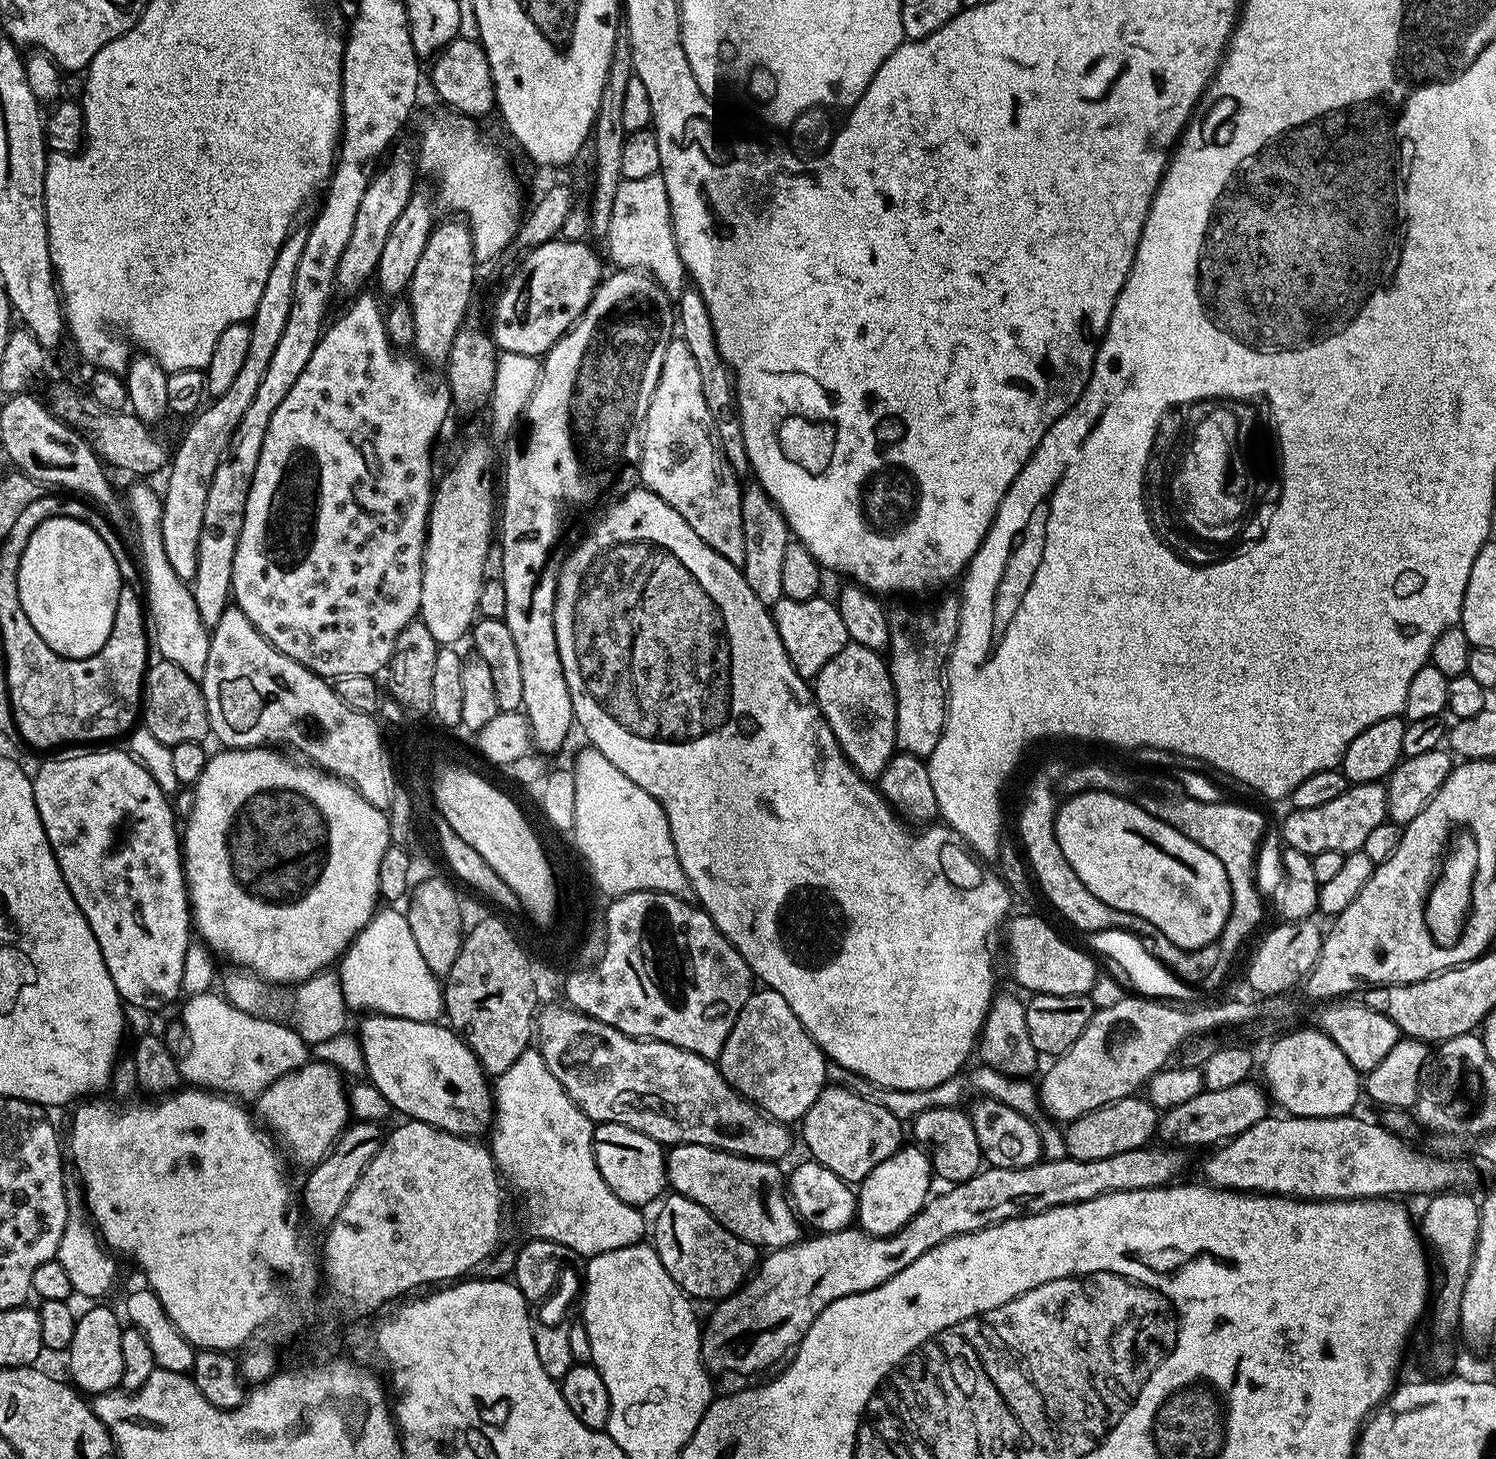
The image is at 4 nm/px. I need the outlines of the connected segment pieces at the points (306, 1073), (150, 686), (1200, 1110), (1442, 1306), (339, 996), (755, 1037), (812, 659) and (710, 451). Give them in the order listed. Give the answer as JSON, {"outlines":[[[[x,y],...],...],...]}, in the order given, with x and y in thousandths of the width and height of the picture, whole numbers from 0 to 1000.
{"outlines":[[[[207,728],[186,739],[186,742],[183,742],[176,750],[172,751],[170,762],[186,782],[186,786],[193,787],[191,792],[195,797],[196,795],[198,798],[208,799],[221,789],[227,777],[233,772],[233,749],[231,744],[227,741],[227,736],[221,730]]],[[[109,451],[100,454],[96,461],[95,475],[95,496],[106,506],[106,509],[113,511],[122,509],[134,509],[140,504],[139,487],[136,480],[136,472],[122,456]]],[[[837,742],[822,744],[820,747],[805,747],[798,750],[798,753],[795,753],[788,758],[780,760],[775,766],[775,783],[778,785],[791,785],[792,788],[807,788],[808,785],[818,785],[828,777],[836,775],[836,772],[844,769],[849,764],[847,748],[842,742]]],[[[969,816],[963,817],[955,822],[952,828],[952,834],[949,834],[948,844],[954,855],[959,859],[959,864],[963,866],[963,883],[959,886],[959,897],[960,894],[960,903],[957,905],[957,925],[955,927],[955,935],[958,941],[968,942],[971,940],[971,931],[973,929],[973,918],[975,921],[975,911],[976,909],[976,896],[977,895],[977,884],[980,884],[980,876],[983,873],[983,868],[985,865],[985,857],[988,851],[988,835],[989,826],[987,820],[981,820],[979,816]]],[[[165,665],[155,666],[158,666],[152,666],[150,669],[148,682],[159,690],[159,692],[194,703],[207,717],[217,716],[229,709],[233,702],[233,688],[230,686],[231,677],[227,675],[229,670],[227,666],[211,666],[207,672],[202,672],[197,676],[182,674]]],[[[513,676],[500,683],[480,724],[485,742],[508,761],[525,771],[537,768],[539,761],[544,758],[544,753],[553,743],[553,731],[550,720],[528,692],[528,687]]],[[[522,411],[515,415],[516,426],[519,428],[520,437],[523,437],[523,443],[531,456],[531,459],[537,466],[542,467],[568,441],[566,435],[566,429],[563,426],[563,421],[560,421],[558,413],[555,411],[525,411]]],[[[450,232],[445,237],[445,245],[443,245],[443,256],[440,256],[440,265],[437,265],[437,270],[434,273],[433,284],[430,286],[426,329],[430,334],[434,334],[437,339],[440,339],[440,341],[443,341],[443,344],[451,347],[451,350],[453,350],[453,352],[456,352],[456,355],[459,355],[459,358],[461,358],[461,363],[464,363],[464,366],[467,366],[467,369],[469,369],[469,371],[472,371],[472,374],[475,374],[480,380],[483,380],[483,382],[485,382],[489,387],[497,387],[499,382],[499,369],[496,369],[496,350],[495,349],[496,332],[479,301],[477,286],[475,286],[475,280],[472,279],[472,270],[469,270],[469,258],[463,244],[461,243],[461,237],[459,237],[459,234],[454,232]]]]}

